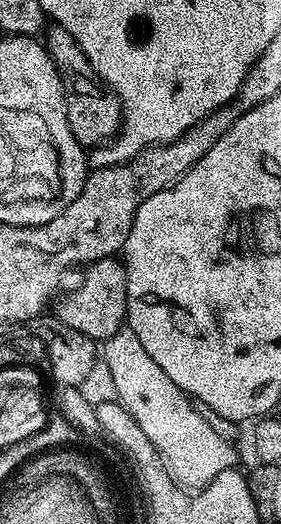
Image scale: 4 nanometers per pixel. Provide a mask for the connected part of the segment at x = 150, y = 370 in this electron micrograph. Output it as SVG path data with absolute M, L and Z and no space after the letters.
M129 327L118 329L112 337L102 342L101 360L113 374L119 404L125 407L125 411L129 411L129 415L133 415L133 419L137 419L137 427L145 431L145 436L148 437L149 443L153 443L161 464L166 467L176 485L187 491L198 491L207 488L210 481L221 475L221 471L236 468L234 449L236 446L218 436L205 419L193 411L192 398L183 393L181 387L177 387L177 383L173 383L173 379L169 379L169 375L161 371L161 367L157 367L157 362L151 358L149 351L141 347L141 339L137 339L137 335L133 335Z

